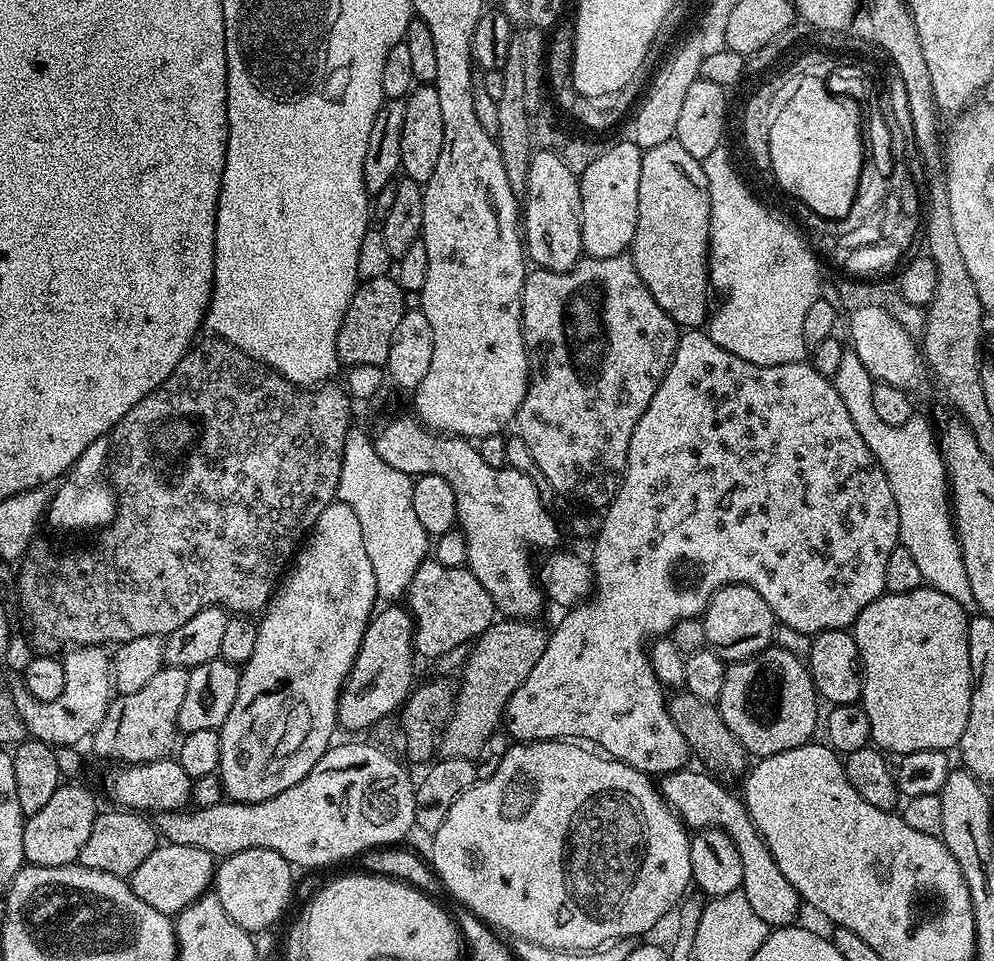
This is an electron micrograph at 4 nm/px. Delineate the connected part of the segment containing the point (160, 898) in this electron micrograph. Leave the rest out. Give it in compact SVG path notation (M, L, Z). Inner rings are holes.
M164 842L156 847L150 858L146 858L146 862L142 862L142 866L138 866L138 870L134 870L130 883L134 894L138 894L146 906L154 906L154 910L175 917L213 887L214 858L198 846Z

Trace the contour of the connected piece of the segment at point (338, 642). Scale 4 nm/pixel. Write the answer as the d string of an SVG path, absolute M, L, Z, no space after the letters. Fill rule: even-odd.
M334 502L330 506L326 506L326 510L322 510L322 514L318 514L316 527L308 533L302 547L294 557L294 563L283 573L282 579L276 585L276 591L272 594L272 599L266 605L266 611L259 617L258 642L254 642L254 654L250 654L248 661L242 665L238 698L234 698L234 706L230 709L230 714L226 714L226 722L218 729L220 733L218 775L224 787L225 797L229 801L238 804L266 802L270 798L282 794L282 790L290 790L290 786L302 782L302 778L306 778L306 774L310 774L310 770L316 765L318 758L322 758L322 754L333 743L332 735L338 732L336 703L340 700L344 683L348 681L348 675L354 666L354 658L358 654L358 646L362 646L364 631L368 621L374 615L377 604L374 569L370 566L370 557L366 554L366 542L362 542L362 526L349 504Z

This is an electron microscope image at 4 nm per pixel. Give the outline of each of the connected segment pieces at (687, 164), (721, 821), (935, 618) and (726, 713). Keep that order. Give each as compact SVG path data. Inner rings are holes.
M673 138L662 146L643 149L638 178L638 222L630 255L646 290L654 294L654 302L666 310L666 314L681 330L700 330L710 317L708 308L709 283L709 232L711 230L710 198L708 182L701 161L695 160Z
M685 766L678 772L666 774L658 784L664 803L680 817L689 829L720 828L738 846L738 858L742 858L742 891L746 894L746 902L754 909L754 914L762 918L773 929L786 928L802 909L800 895L786 882L782 870L774 862L766 842L756 829L756 824L748 816L748 807L743 799L723 788L721 781L707 771L695 772L692 766Z
M921 586L915 588L913 592L906 594L894 594L889 592L880 596L862 614L858 614L854 625L854 635L856 645L860 651L860 663L862 665L862 675L864 678L864 690L862 693L862 703L866 710L866 718L870 718L870 730L872 731L872 744L883 750L885 753L893 754L897 757L906 754L914 754L918 750L938 750L948 752L959 745L962 738L962 730L966 730L966 718L970 718L970 698L974 687L974 677L972 674L972 663L970 662L970 650L968 649L968 621L969 613L954 598L949 598L947 594L942 594L938 590Z
M769 646L749 660L737 660L726 667L726 682L722 682L722 694L718 707L726 726L730 726L730 734L742 742L742 746L753 757L763 758L782 754L786 750L794 750L798 746L809 743L818 732L822 720L822 708L818 703L818 693L812 675L808 672L807 663L795 656L790 650L782 650Z

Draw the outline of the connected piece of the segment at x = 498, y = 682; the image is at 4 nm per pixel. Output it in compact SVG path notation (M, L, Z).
M511 618L497 619L493 624L486 629L480 636L476 637L473 652L467 653L460 676L460 689L457 687L454 692L454 703L450 709L450 715L447 717L446 723L440 733L440 743L438 745L439 751L444 756L457 756L458 758L466 758L472 760L480 751L485 751L488 748L488 739L497 731L496 723L499 725L504 718L504 709L508 707L508 700L514 694L514 690L518 690L518 686L522 686L522 682L526 682L526 674L530 674L530 670L534 670L534 662L538 662L538 658L542 658L542 650L546 650L548 645L548 637L550 635L549 629L543 628L542 625L536 624L540 622L533 622L532 620L513 620Z

